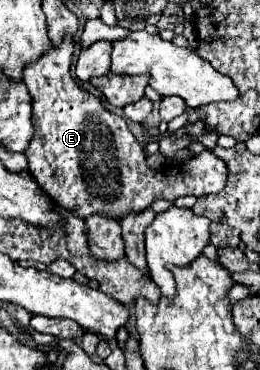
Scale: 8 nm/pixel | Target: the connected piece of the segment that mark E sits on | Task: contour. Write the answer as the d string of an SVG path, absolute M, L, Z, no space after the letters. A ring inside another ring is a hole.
M64 38L58 48L48 50L36 62L30 62L24 72L22 80L32 96L32 122L34 122L34 138L24 152L28 158L28 168L32 178L36 178L38 186L62 208L70 210L78 218L88 218L92 214L104 214L116 220L122 220L128 214L138 214L152 206L154 200L170 200L174 202L178 196L206 196L216 194L224 188L228 178L226 162L220 160L212 150L202 150L200 154L192 156L182 164L170 164L160 170L152 170L146 164L144 148L138 144L130 128L126 126L124 118L108 112L100 98L82 90L74 78L70 76L74 42L72 38Z

